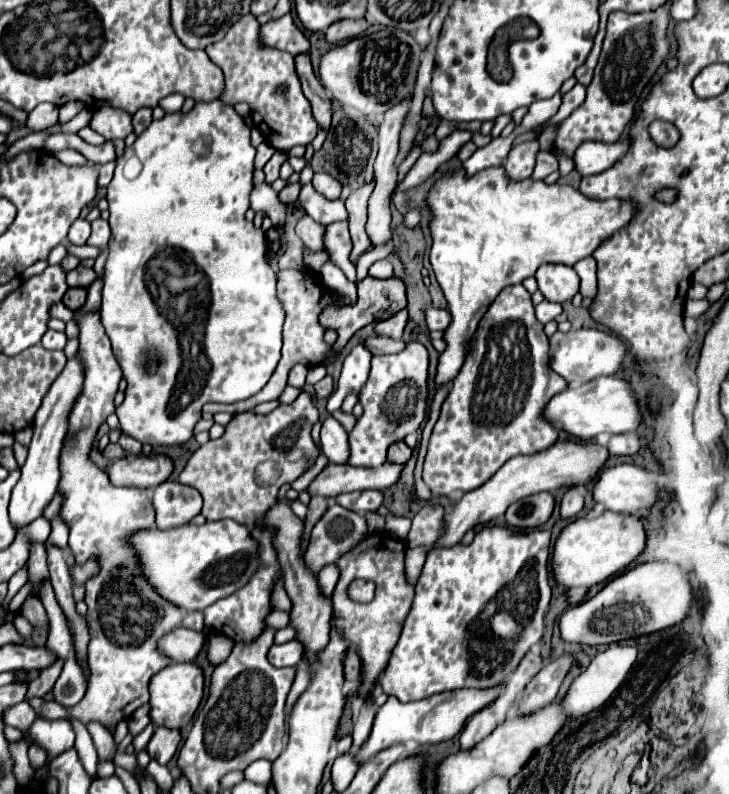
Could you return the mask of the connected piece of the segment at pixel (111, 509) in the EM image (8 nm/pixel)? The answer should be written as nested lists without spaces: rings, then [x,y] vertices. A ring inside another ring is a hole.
[[[55,304],[51,308],[51,314],[63,322],[75,320],[79,326],[79,356],[83,356],[83,366],[87,368],[85,372],[85,384],[83,392],[79,394],[79,400],[75,400],[75,408],[71,408],[71,420],[69,420],[69,430],[67,430],[67,440],[63,442],[63,452],[61,452],[61,480],[59,480],[59,494],[63,496],[61,504],[61,518],[69,526],[69,550],[75,556],[77,564],[87,562],[91,556],[99,556],[101,562],[101,572],[93,576],[85,584],[85,602],[89,606],[87,610],[87,622],[89,622],[89,668],[91,668],[91,678],[89,678],[89,688],[87,694],[73,708],[63,708],[57,702],[45,702],[41,698],[33,698],[31,706],[35,712],[45,718],[45,720],[55,720],[55,718],[77,718],[84,724],[89,722],[99,722],[107,730],[115,728],[121,720],[127,720],[139,706],[147,704],[149,700],[149,680],[153,674],[163,670],[165,666],[171,664],[171,658],[163,656],[157,652],[155,644],[157,640],[167,634],[171,628],[177,628],[183,620],[183,612],[173,606],[171,602],[163,600],[149,584],[147,580],[139,574],[139,566],[135,564],[135,554],[127,546],[127,536],[133,534],[135,530],[143,530],[155,524],[155,510],[151,504],[151,490],[143,488],[117,488],[109,482],[107,472],[99,470],[93,460],[89,458],[95,442],[95,434],[99,426],[107,420],[109,414],[115,412],[113,396],[117,392],[117,384],[121,380],[121,368],[111,352],[111,342],[107,340],[107,334],[103,332],[103,324],[99,320],[99,312],[73,312],[63,304]]]

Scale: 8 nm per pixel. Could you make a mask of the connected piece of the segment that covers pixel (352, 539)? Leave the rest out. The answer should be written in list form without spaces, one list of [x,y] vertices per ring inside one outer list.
[[[329,504],[325,514],[311,530],[305,562],[313,572],[319,572],[325,564],[337,562],[339,556],[355,548],[355,544],[367,536],[367,522],[361,514],[339,504]]]

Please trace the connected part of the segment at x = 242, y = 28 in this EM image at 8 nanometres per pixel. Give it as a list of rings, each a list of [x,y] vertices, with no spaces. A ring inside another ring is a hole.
[[[247,14],[239,24],[227,30],[227,36],[205,48],[207,56],[223,70],[225,90],[219,100],[223,104],[247,102],[255,126],[265,134],[269,143],[279,151],[288,152],[293,146],[307,146],[317,136],[317,122],[313,120],[309,100],[301,92],[295,72],[295,58],[289,52],[265,48],[259,44],[259,22]],[[275,126],[287,126],[287,133],[273,133]]]

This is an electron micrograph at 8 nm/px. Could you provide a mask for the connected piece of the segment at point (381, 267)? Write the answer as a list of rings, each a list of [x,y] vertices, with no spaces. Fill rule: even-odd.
[[[387,259],[379,260],[379,262],[373,262],[367,270],[369,276],[379,279],[387,279],[389,276],[393,276],[393,266]]]

